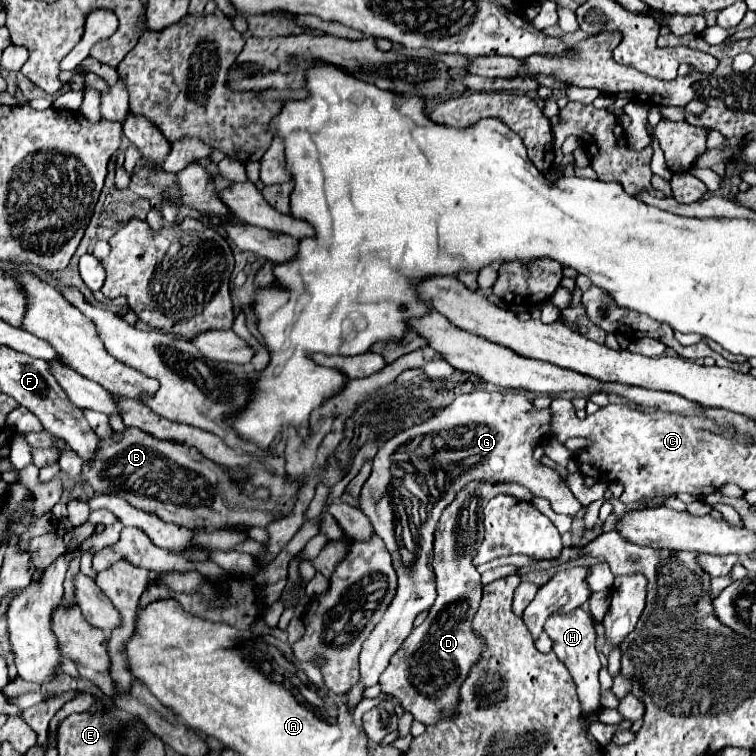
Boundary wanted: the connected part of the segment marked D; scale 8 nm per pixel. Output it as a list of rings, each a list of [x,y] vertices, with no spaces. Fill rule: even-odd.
[[[478,480],[466,484],[444,508],[434,530],[432,568],[438,584],[438,598],[432,604],[428,618],[412,630],[378,680],[382,694],[396,696],[404,710],[422,724],[432,724],[432,720],[438,720],[446,712],[454,712],[460,684],[464,682],[464,676],[468,676],[468,668],[476,664],[480,648],[484,648],[484,642],[476,640],[472,632],[472,618],[482,598],[480,574],[472,564],[472,550],[476,548],[478,538],[484,536],[484,508],[488,500],[498,494],[514,494],[516,498],[532,500],[532,492],[520,484],[492,484]]]

